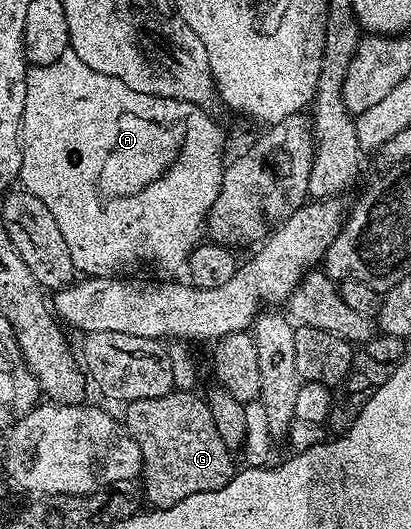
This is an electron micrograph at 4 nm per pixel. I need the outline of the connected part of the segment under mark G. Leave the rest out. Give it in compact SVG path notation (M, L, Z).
M174 388L170 394L155 396L147 400L135 400L124 407L123 425L129 435L139 444L141 453L140 481L143 483L143 498L150 507L164 508L179 504L179 500L187 500L187 496L195 496L195 492L211 492L223 488L235 473L234 455L223 444L223 436L219 436L219 428L215 428L215 420L209 411L209 403L193 390Z

